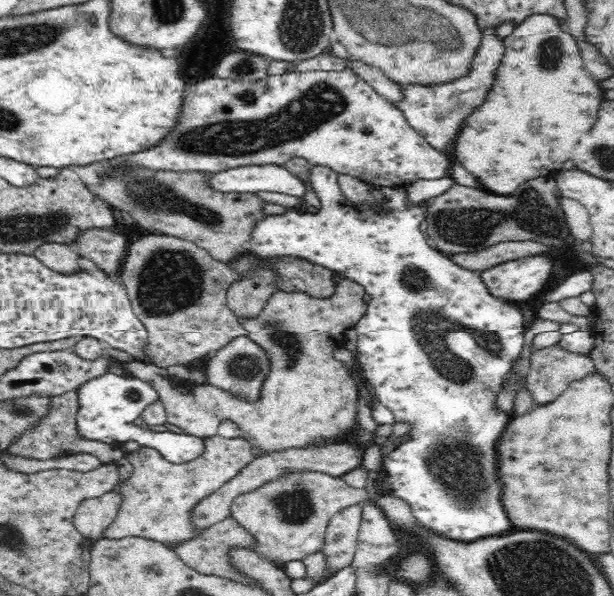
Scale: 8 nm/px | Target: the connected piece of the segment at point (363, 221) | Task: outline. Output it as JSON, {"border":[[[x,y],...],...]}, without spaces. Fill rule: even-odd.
{"border":[[[314,165],[310,171],[308,185],[310,189],[316,193],[321,209],[317,213],[309,213],[302,210],[286,210],[282,215],[264,216],[252,228],[251,240],[245,243],[248,253],[258,254],[265,258],[274,256],[292,256],[304,258],[318,266],[335,272],[340,279],[346,278],[358,283],[364,287],[365,293],[372,296],[372,300],[368,303],[366,314],[356,323],[355,329],[358,334],[357,357],[361,363],[361,369],[365,377],[372,386],[374,393],[379,401],[394,414],[395,423],[407,423],[411,428],[407,431],[409,440],[401,442],[399,445],[387,455],[383,461],[381,491],[384,496],[399,497],[403,499],[410,507],[413,516],[417,521],[430,531],[434,531],[439,536],[451,539],[454,543],[477,543],[482,539],[491,539],[496,536],[504,536],[514,529],[515,525],[508,518],[504,506],[502,506],[502,484],[498,479],[498,452],[497,444],[500,435],[504,433],[506,425],[513,418],[512,413],[502,413],[496,407],[498,393],[502,391],[504,379],[510,373],[514,361],[520,355],[524,347],[524,335],[526,327],[524,327],[524,315],[515,304],[504,302],[490,295],[490,291],[486,289],[482,279],[475,275],[474,272],[463,269],[460,264],[453,262],[449,255],[440,252],[436,248],[432,248],[426,244],[427,237],[420,230],[420,225],[426,217],[424,212],[424,204],[411,205],[407,201],[407,188],[405,186],[382,186],[381,191],[385,195],[383,201],[378,202],[381,211],[376,212],[371,209],[367,203],[354,203],[346,199],[345,195],[341,194],[339,186],[339,174],[330,167],[325,165]]]}

